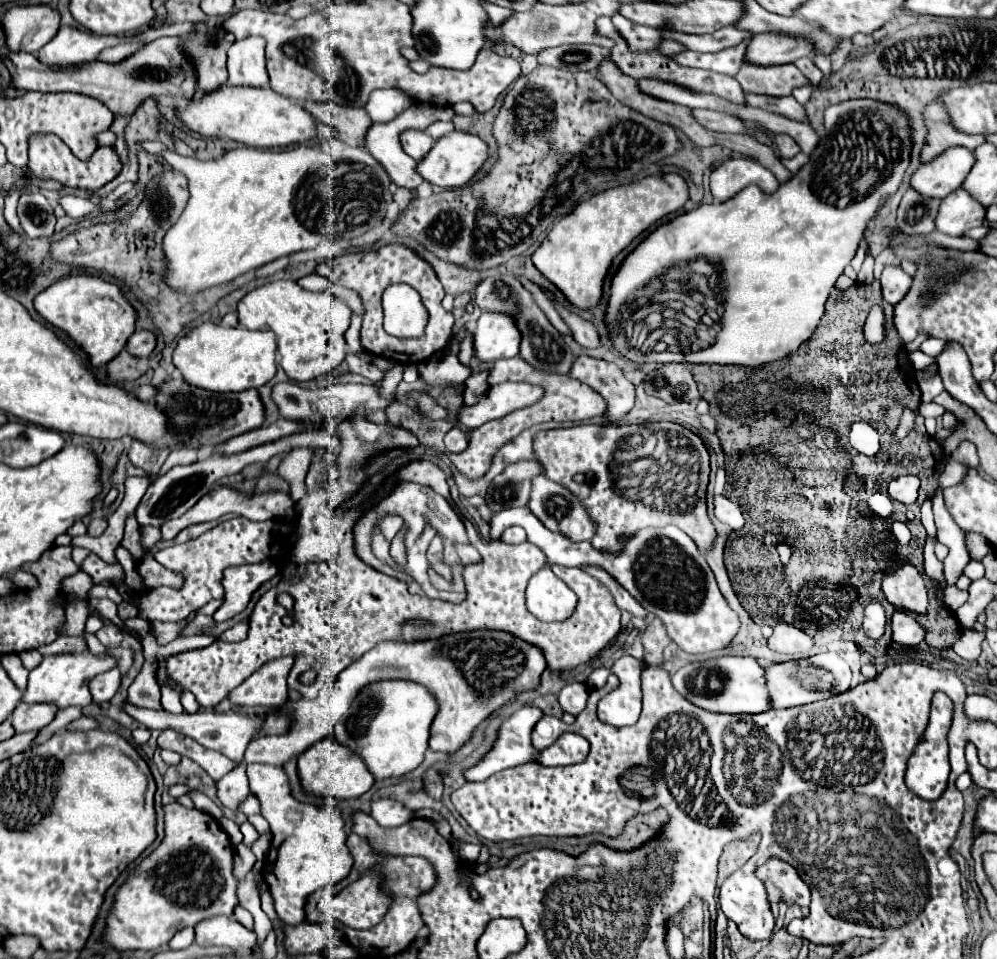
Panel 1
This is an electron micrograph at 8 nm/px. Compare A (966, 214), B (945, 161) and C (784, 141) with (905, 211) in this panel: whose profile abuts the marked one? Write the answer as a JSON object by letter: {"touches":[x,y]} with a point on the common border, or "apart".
{"A":{"touches":[936,214]},"B":{"touches":[924,195]},"C":"apart"}

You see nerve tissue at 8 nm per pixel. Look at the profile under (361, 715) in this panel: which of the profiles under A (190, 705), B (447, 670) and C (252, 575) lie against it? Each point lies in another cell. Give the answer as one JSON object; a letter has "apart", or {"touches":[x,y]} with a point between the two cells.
{"A":"apart","B":{"touches":[395,679]},"C":"apart"}

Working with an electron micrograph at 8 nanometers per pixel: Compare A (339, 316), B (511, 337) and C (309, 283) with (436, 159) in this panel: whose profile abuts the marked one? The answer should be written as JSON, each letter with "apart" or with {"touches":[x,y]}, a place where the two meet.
{"A":"apart","B":"apart","C":"apart"}

